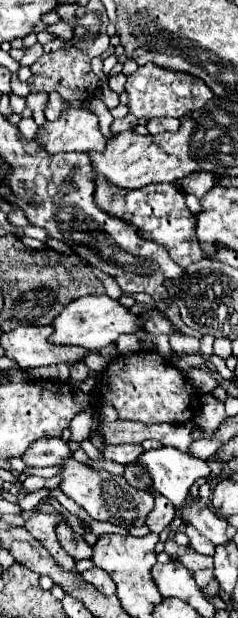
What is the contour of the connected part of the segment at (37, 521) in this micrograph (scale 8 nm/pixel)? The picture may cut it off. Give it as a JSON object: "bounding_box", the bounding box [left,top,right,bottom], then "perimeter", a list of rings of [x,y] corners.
{"bounding_box":[25,514,75,570],"perimeter":[[[35,514],[33,518],[29,518],[25,522],[25,528],[29,530],[29,534],[39,540],[49,554],[61,564],[65,566],[65,570],[75,570],[75,560],[59,546],[57,536],[55,536],[55,526],[65,520],[63,514]]]}

